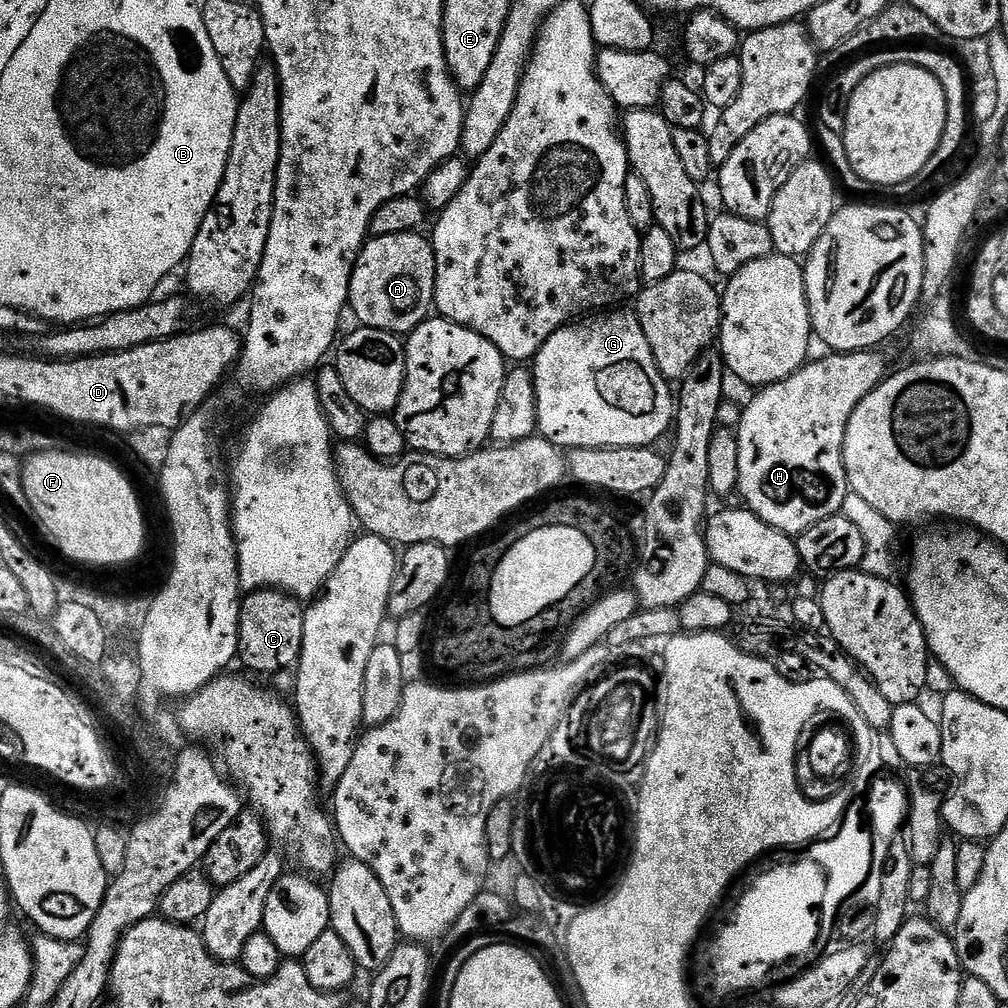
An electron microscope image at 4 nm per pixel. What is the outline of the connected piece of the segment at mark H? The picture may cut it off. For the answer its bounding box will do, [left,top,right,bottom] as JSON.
[735,350,889,538]

